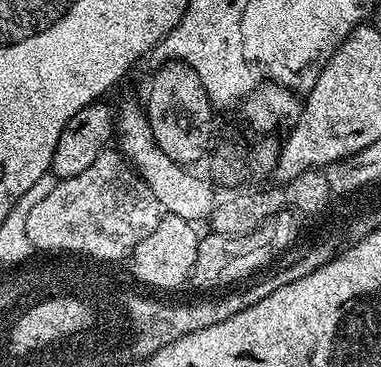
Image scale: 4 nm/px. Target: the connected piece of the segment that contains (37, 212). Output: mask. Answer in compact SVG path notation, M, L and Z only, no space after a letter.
M106 150L83 170L83 174L75 174L75 178L58 180L55 190L38 202L35 210L27 214L25 229L27 238L31 238L34 247L41 248L45 252L62 253L67 248L81 248L85 252L101 252L101 242L115 242L130 248L130 239L140 236L141 233L155 230L155 226L161 220L163 209L156 200L154 194L146 186L138 173L131 167L129 161L117 150Z

